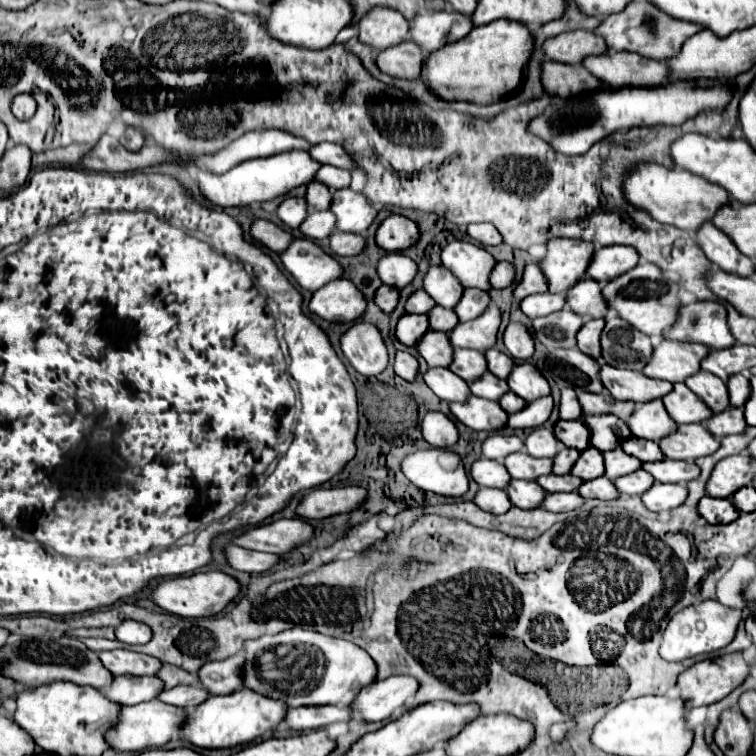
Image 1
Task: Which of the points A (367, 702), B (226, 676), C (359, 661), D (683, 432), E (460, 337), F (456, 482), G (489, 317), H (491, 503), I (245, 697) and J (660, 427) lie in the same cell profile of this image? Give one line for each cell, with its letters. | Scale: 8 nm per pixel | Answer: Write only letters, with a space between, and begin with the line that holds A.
A
B
C
D
E G
F
H
I
J

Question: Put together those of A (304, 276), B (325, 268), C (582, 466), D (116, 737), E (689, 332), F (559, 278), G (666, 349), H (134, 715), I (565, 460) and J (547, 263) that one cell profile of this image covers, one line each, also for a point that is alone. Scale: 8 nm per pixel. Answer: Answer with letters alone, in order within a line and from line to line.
A B
C
D H
E
F J
G
I

